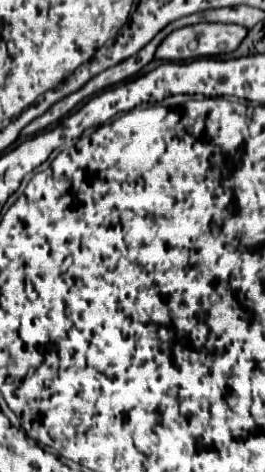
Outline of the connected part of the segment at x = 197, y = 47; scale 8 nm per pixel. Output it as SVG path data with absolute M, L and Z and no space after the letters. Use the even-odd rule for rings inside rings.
M193 24L171 32L157 48L155 58L169 62L193 60L233 52L245 38L247 28L239 24Z

